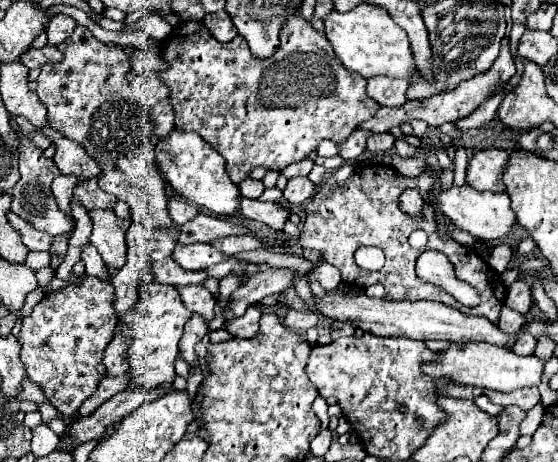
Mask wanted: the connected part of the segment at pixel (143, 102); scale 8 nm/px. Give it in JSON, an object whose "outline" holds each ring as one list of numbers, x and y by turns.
{"outline":[[77,26,75,32,63,44,59,44,57,48,63,52,63,60,59,60,55,64,45,64,41,68,39,78,37,78,37,94,39,94,39,100,45,104,45,108,49,112,49,126,53,130,61,132,65,138,79,142,87,150,87,154,93,156,101,166,99,186,105,192,117,196,117,200,127,202,129,208,131,208,131,222,133,224,127,232,127,262,109,280,115,288,113,304,115,304,119,326,115,330,111,344,107,344,107,350,103,352,103,364,107,368,107,374,119,376,119,374,125,374,129,370,127,350,129,350,129,344,131,344,131,338,127,338,125,332,123,332,125,330,123,328,125,326,123,316,129,314,135,308,135,300,139,300,137,286,139,286,143,272,150,270,155,274,157,282,185,286,185,284,203,284,207,278,213,278,213,276,223,278,231,272,235,265,244,261,231,256,205,271,187,271,179,268,179,264,173,260,173,250,177,246,177,224,169,216,169,210,167,210,165,182,163,182,163,176,157,168,153,150,155,150,155,144,161,140,161,136,171,132,175,128,175,124,173,124,173,108,169,104,169,92,167,92,167,86,159,80,159,76,155,76,155,72,143,72,143,74,131,72,129,52,121,50,121,48,105,46,85,26]]}

